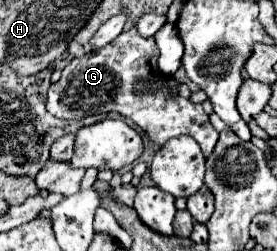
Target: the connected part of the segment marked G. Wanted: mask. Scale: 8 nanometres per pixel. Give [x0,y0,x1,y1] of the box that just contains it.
[47,29,219,157]

